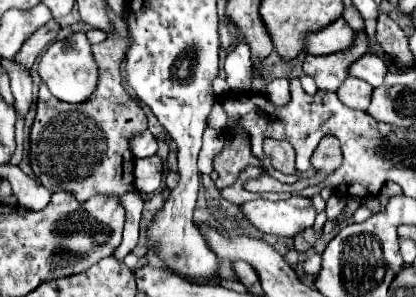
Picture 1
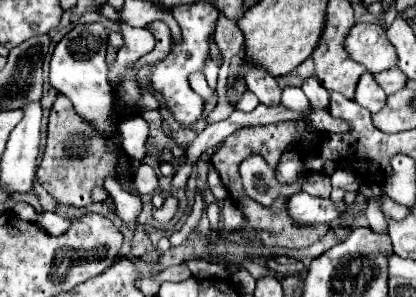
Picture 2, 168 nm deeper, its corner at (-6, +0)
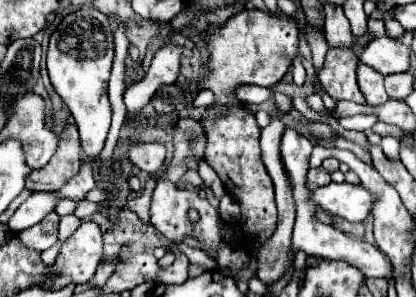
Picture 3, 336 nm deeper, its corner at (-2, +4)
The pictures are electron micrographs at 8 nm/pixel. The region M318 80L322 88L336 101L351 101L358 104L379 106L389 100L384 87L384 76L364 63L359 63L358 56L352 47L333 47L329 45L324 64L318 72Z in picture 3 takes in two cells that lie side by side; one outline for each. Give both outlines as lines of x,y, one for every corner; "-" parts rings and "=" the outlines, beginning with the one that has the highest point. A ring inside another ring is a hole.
329,45
324,64
318,72
322,88
336,101
365,104
365,98
357,83
358,56
352,47
=
358,63
357,83
365,98
365,104
379,106
389,100
384,87
384,76
364,63

